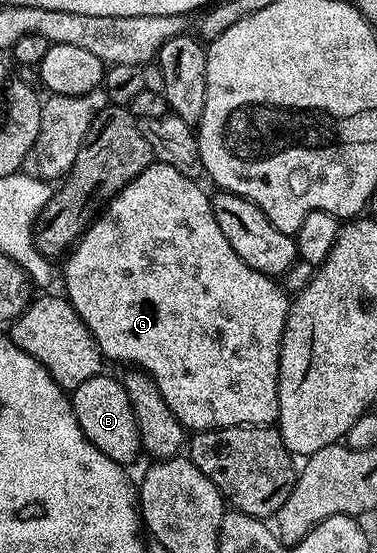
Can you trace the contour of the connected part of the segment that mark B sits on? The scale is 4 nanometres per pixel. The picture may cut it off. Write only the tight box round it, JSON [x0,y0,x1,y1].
[72,372,141,468]

